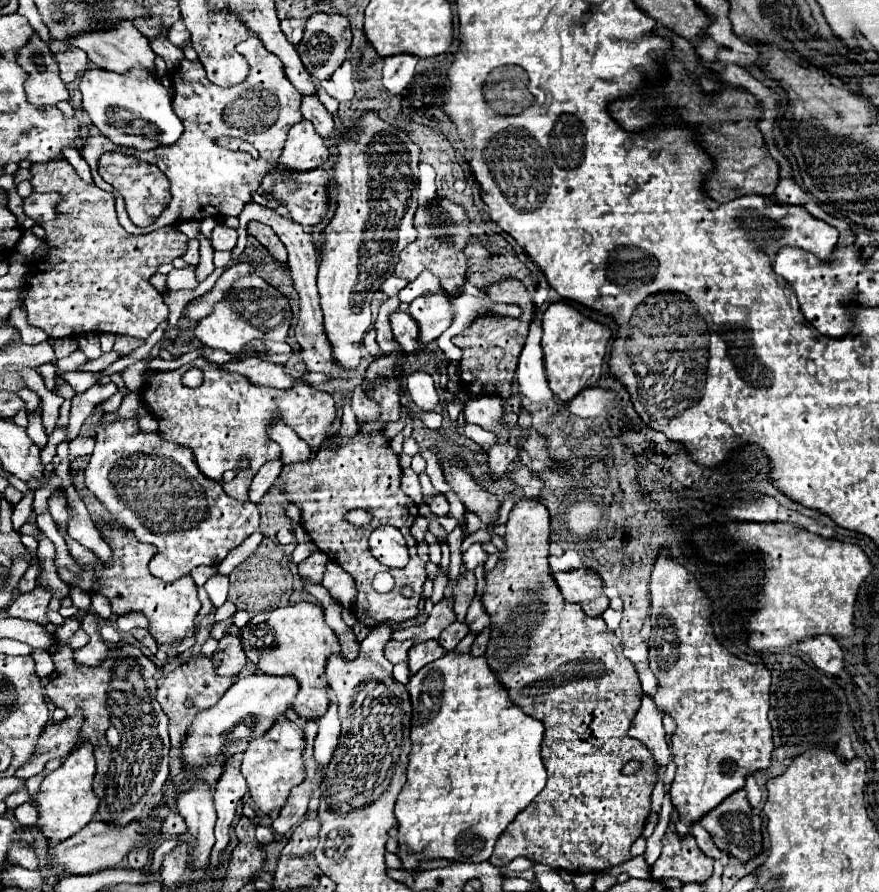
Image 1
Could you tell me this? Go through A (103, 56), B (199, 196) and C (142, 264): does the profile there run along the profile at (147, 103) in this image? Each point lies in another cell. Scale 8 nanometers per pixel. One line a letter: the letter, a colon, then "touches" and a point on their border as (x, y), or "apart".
A: touches (122, 72)
B: touches (167, 144)
C: apart

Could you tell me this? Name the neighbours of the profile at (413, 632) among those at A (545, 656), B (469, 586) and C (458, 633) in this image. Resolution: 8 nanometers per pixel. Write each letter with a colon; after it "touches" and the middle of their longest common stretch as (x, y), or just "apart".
A: apart
B: touches (452, 609)
C: touches (445, 628)

